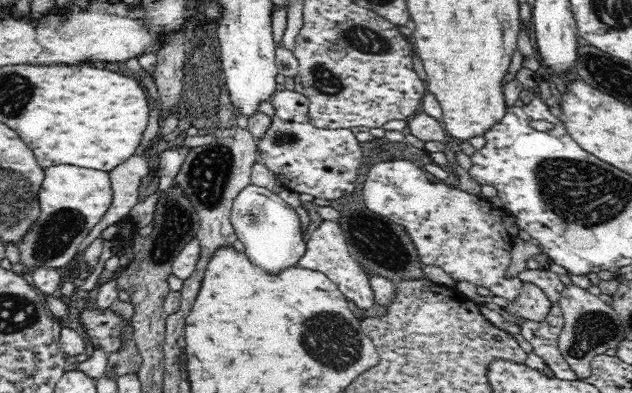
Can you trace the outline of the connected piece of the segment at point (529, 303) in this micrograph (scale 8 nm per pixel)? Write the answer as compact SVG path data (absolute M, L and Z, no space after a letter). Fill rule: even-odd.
M525 283L515 302L508 303L506 307L491 302L485 307L499 313L505 311L521 322L542 323L551 308L551 301L535 283Z

